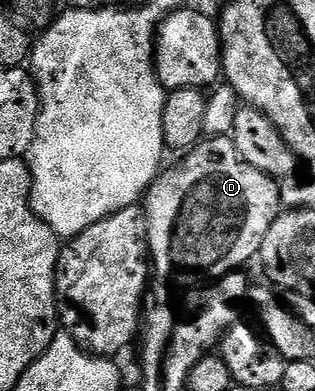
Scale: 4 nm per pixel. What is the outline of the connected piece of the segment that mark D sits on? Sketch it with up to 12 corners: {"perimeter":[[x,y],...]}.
{"perimeter":[[226,135],[146,190],[153,272],[206,287],[257,258],[279,182]]}

